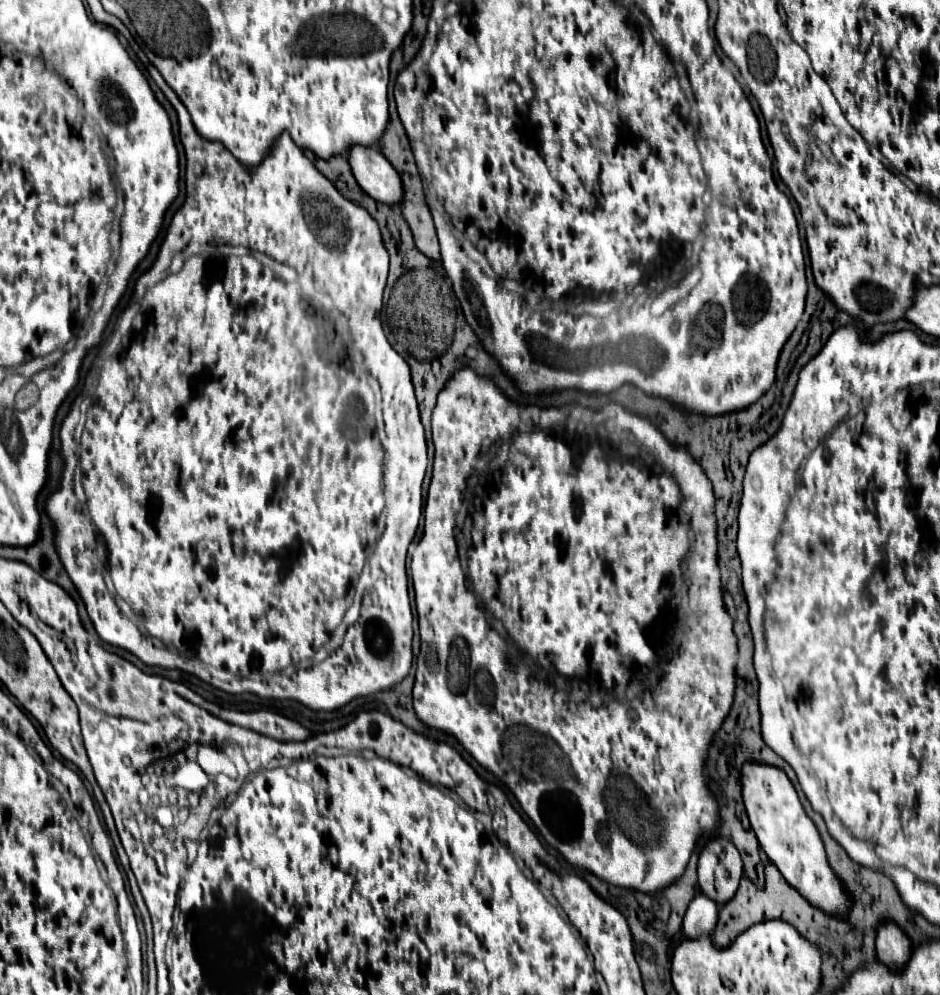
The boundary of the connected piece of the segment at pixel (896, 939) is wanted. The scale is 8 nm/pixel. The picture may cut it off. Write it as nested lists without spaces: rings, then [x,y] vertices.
[[[885,921],[877,929],[875,949],[877,949],[879,961],[889,965],[891,969],[897,969],[907,963],[911,955],[911,941],[895,923]]]

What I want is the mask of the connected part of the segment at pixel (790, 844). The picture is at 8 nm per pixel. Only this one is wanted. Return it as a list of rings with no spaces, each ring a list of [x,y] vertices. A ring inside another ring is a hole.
[[[745,763],[741,773],[743,773],[741,777],[743,805],[761,849],[777,865],[785,881],[791,887],[795,887],[811,905],[823,909],[825,913],[847,917],[847,909],[851,909],[851,901],[847,901],[847,893],[839,883],[839,877],[829,867],[821,843],[821,835],[815,823],[803,811],[797,791],[789,781],[789,777],[779,767],[755,765],[755,763]]]

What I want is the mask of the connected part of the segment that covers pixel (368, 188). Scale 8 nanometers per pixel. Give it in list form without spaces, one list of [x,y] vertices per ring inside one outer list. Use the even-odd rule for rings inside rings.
[[[355,145],[347,153],[347,161],[355,181],[369,197],[387,205],[399,205],[403,197],[403,183],[379,147]]]

